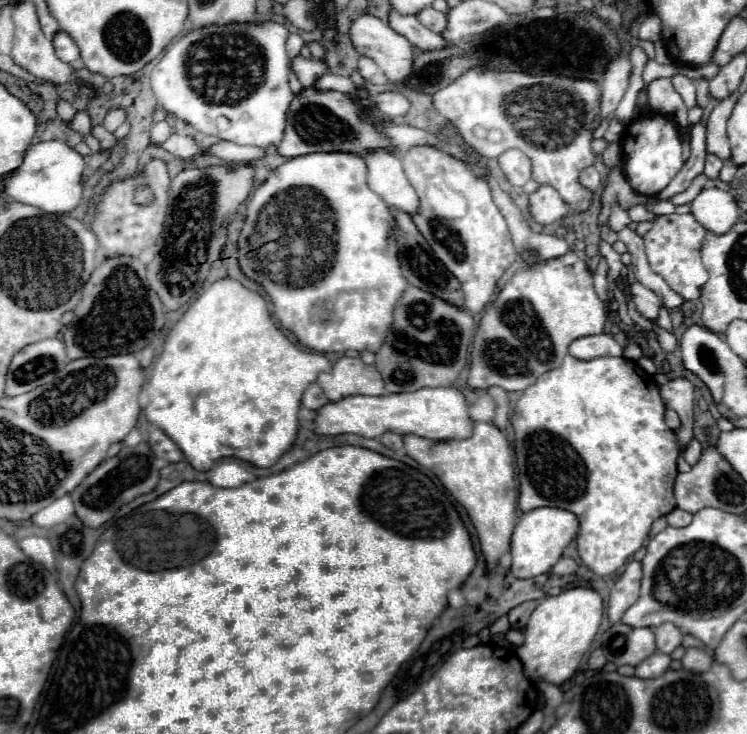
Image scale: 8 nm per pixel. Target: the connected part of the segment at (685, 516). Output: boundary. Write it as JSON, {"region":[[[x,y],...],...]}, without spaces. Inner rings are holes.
{"region":[[[674,508],[666,518],[668,518],[668,524],[674,526],[674,528],[684,528],[684,526],[688,526],[692,522],[692,514],[684,512],[680,508]]]}

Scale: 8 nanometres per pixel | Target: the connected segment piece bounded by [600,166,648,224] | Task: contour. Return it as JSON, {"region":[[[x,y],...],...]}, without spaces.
{"region":[[[620,166],[612,168],[610,176],[608,176],[608,184],[602,192],[602,214],[600,214],[600,224],[606,224],[608,216],[610,216],[610,204],[612,202],[620,202],[622,208],[628,208],[632,204],[646,204],[648,198],[636,194],[628,180],[626,180],[626,174]]]}

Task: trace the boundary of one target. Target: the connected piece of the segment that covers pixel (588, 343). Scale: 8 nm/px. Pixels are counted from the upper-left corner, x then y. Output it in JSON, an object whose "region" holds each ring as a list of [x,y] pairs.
{"region":[[[608,332],[598,336],[582,336],[570,344],[570,354],[578,360],[592,360],[598,356],[622,356],[622,346]]]}

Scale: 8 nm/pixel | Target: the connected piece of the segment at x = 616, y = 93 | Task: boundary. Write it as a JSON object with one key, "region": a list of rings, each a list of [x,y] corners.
{"region":[[[616,56],[602,76],[602,118],[612,114],[620,104],[632,74],[632,62],[626,56]]]}

